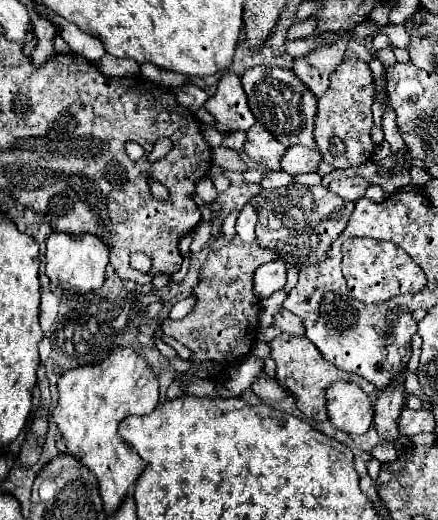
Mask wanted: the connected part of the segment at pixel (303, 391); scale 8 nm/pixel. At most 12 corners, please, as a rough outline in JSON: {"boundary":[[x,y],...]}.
{"boundary":[[307,336],[269,342],[277,382],[313,420],[327,420],[325,388],[339,380],[377,388],[345,374]]}

